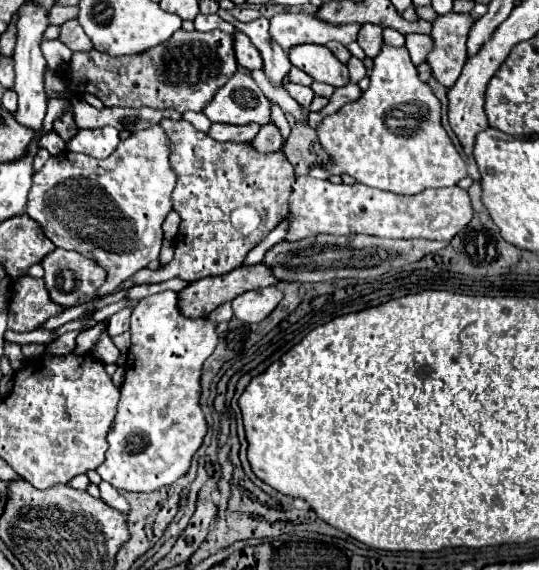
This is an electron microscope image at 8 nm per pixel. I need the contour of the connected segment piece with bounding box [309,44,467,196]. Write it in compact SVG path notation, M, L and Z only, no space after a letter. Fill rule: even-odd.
M383 44L383 50L373 60L375 66L369 72L371 86L361 94L359 100L343 106L331 116L325 116L315 128L321 148L329 156L325 168L312 169L309 175L318 179L328 179L333 174L349 174L359 184L387 190L393 194L419 194L427 188L455 186L467 176L467 164L455 150L447 132L441 126L441 102L435 98L431 88L419 80L415 66L409 60L407 48L391 48Z

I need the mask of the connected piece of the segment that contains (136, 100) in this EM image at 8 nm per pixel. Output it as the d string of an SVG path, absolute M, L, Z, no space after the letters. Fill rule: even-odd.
M177 30L169 42L147 50L141 54L141 58L113 58L105 52L99 50L89 50L89 52L75 52L71 60L71 68L63 72L63 80L67 82L69 90L75 96L83 96L85 92L95 94L105 106L127 106L127 108L173 108L177 112L201 112L207 102L213 100L215 90L219 90L233 72L237 72L237 58L235 58L235 48L233 48L233 36L225 32L185 32Z

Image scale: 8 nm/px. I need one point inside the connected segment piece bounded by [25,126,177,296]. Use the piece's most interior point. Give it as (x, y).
(111, 210)

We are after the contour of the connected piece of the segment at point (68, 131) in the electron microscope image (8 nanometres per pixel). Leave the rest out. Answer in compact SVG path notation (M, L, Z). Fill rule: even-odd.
M65 110L55 122L53 122L53 130L67 142L69 138L73 138L73 134L77 134L77 124L73 120L73 112L71 110Z

